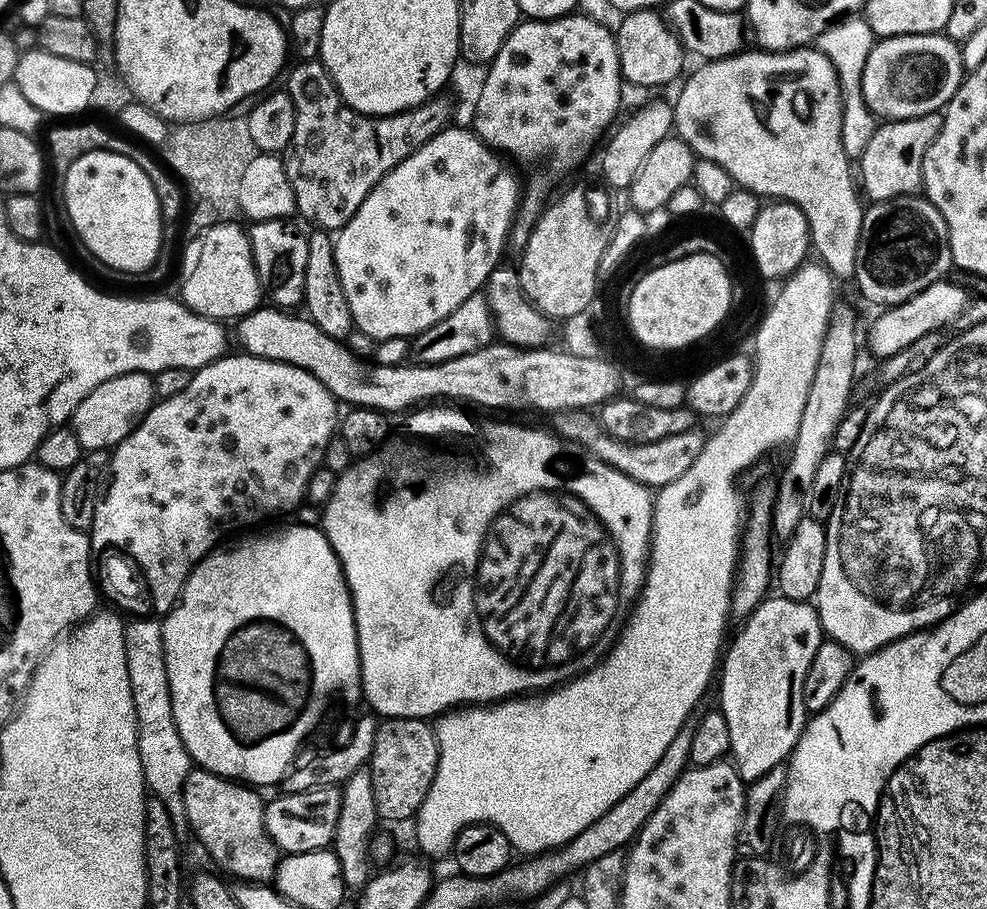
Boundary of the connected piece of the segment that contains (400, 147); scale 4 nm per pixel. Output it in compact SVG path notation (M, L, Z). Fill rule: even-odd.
M319 59L300 60L292 68L292 73L288 76L288 85L286 91L290 99L294 102L294 138L290 138L286 155L283 157L284 169L290 178L290 186L294 190L294 198L296 199L297 213L302 217L305 216L310 223L316 224L320 230L339 230L346 226L346 222L350 222L350 218L354 218L354 214L358 210L358 206L362 206L362 202L366 202L366 194L370 194L370 190L374 190L374 186L378 186L378 182L382 182L382 178L386 174L390 174L390 170L394 170L394 166L398 166L398 162L402 162L406 158L410 158L410 154L414 154L414 150L418 150L426 142L430 142L430 138L434 138L434 134L438 134L443 128L449 127L452 116L452 100L445 94L437 94L432 99L427 100L424 104L419 104L417 108L407 112L395 112L389 116L367 116L358 110L354 110L344 101L342 94L336 89L336 83L330 78L330 74L326 70L326 66L321 64Z

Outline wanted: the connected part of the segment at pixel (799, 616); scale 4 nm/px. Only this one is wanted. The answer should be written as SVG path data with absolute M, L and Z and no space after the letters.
M772 594L765 598L741 624L744 625L741 626L740 633L733 640L731 637L730 643L722 656L722 667L718 672L718 684L720 680L720 704L718 704L718 711L726 718L726 722L730 722L731 763L736 765L736 770L744 781L751 782L762 778L762 774L766 774L766 770L774 770L774 766L784 764L796 748L798 738L804 733L804 725L809 713L802 702L802 686L806 682L806 674L810 670L810 662L814 662L814 654L818 651L818 646L822 639L822 629L820 627L820 615L817 614L815 607L811 603L802 600L788 600L785 596L779 594Z

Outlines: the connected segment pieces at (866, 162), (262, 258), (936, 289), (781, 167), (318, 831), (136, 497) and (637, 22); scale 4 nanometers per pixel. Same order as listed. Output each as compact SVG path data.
M940 112L881 123L870 138L869 144L858 156L858 180L862 185L863 195L872 202L892 200L895 196L917 195L924 186L922 162L926 158L926 150L930 142L934 142L943 125L944 117Z
M291 219L257 220L251 225L252 257L256 263L256 273L260 287L273 305L285 310L295 309L304 303L304 283L306 282L306 254L308 236L300 233L300 228Z
M945 278L926 286L914 298L907 300L905 304L894 304L883 309L884 312L872 324L872 329L866 332L866 346L872 350L877 358L883 358L890 354L898 354L898 350L906 350L910 342L918 342L922 334L930 334L937 330L947 329L947 324L952 324L964 312L964 307L970 299L969 293L963 284L953 282Z
M814 46L803 48L792 48L788 52L766 52L763 50L741 50L735 56L727 56L721 60L709 60L701 63L700 69L689 78L683 81L684 89L680 92L680 97L674 103L674 132L680 139L690 146L690 150L695 152L701 160L718 162L726 174L742 188L749 188L761 198L771 198L776 202L787 202L797 204L806 214L808 219L808 229L812 235L811 247L818 255L819 263L823 264L837 281L851 281L856 274L856 255L858 254L858 238L862 230L862 218L864 217L865 205L862 201L861 193L854 183L854 172L848 169L850 153L844 149L844 136L842 135L842 114L844 113L844 103L840 97L840 79L830 62L830 58L818 51Z
M339 787L315 788L306 792L284 792L264 806L264 825L281 853L318 852L327 849L334 838L334 830L338 826L338 810L342 806Z
M225 354L213 364L207 364L205 368L195 369L190 378L190 386L186 386L182 394L174 394L165 400L157 399L152 409L145 414L142 423L110 452L110 475L107 477L106 487L103 489L98 506L94 510L90 543L92 548L100 548L104 544L125 547L145 567L143 572L149 571L148 582L151 584L151 594L155 597L155 609L159 614L172 611L196 563L217 547L218 542L223 541L220 539L223 538L224 532L236 532L239 528L260 524L271 516L280 516L283 512L288 512L291 508L302 504L306 482L310 482L310 474L314 474L314 470L323 465L328 441L332 439L338 428L338 411L336 412L338 402L328 393L326 386L318 382L318 378L309 376L306 370L293 364L283 364L277 360L267 360L247 354L232 355Z
M640 8L619 18L620 25L615 25L614 35L621 77L629 85L637 84L640 88L656 88L659 84L670 83L671 80L679 81L686 53L680 39L668 27L667 19L659 11L650 8Z

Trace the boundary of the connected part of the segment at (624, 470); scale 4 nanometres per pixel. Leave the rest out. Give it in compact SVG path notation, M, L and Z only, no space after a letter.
M584 410L557 415L555 420L554 431L557 436L562 436L574 444L582 445L587 452L593 452L599 460L614 466L622 474L626 474L638 481L639 484L647 486L649 490L665 488L670 482L682 478L682 474L686 474L686 470L690 470L690 466L694 466L698 454L702 454L706 439L705 433L702 434L699 430L693 430L674 434L671 438L662 438L662 442L631 444L606 434L606 430L600 424L599 419Z

